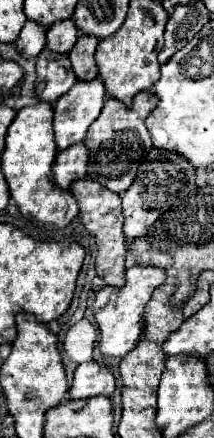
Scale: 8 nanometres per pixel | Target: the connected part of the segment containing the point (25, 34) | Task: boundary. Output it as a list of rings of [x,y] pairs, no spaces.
[[[26,23],[16,39],[16,49],[22,57],[32,59],[36,57],[46,45],[46,31],[40,31],[36,23]]]

